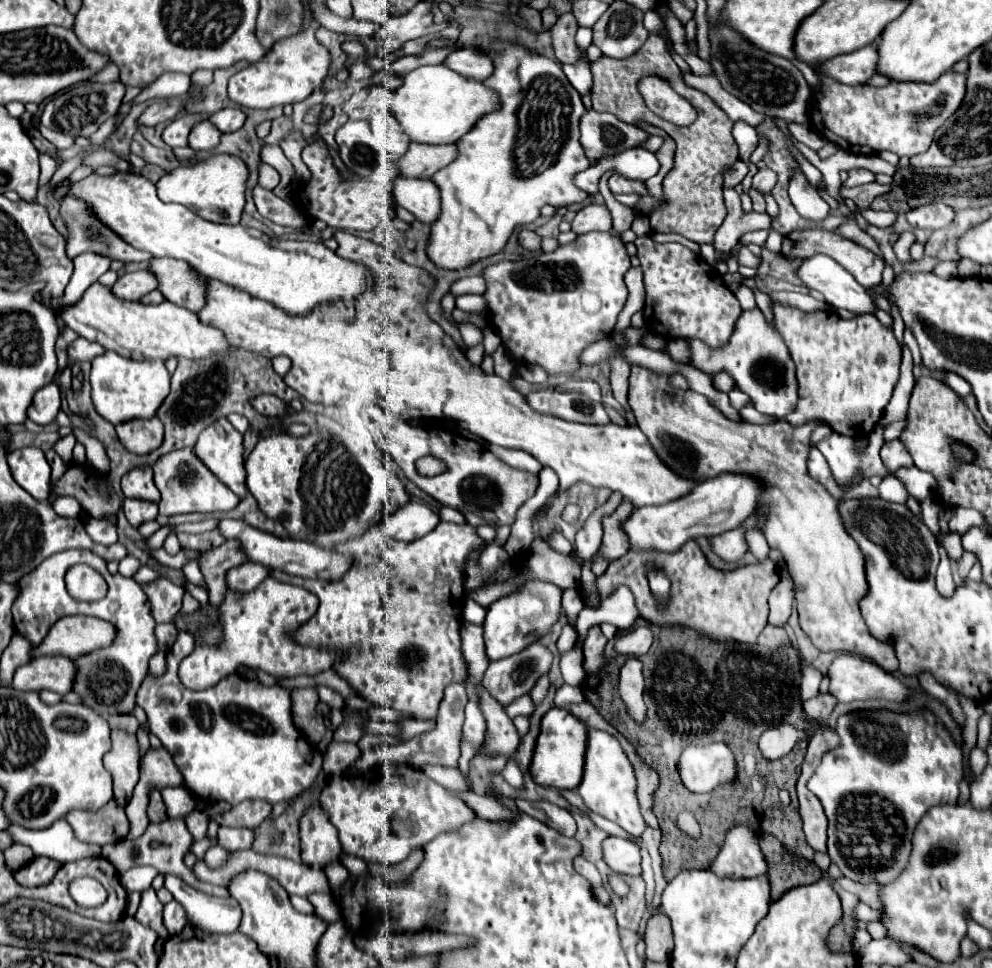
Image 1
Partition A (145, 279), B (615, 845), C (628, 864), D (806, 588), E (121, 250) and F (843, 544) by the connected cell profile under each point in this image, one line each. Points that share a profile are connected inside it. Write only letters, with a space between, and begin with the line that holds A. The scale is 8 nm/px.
A
B C
D F
E

